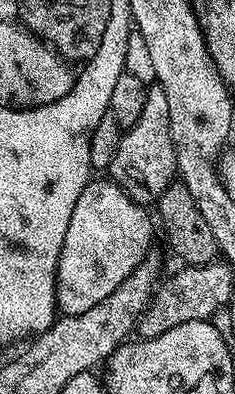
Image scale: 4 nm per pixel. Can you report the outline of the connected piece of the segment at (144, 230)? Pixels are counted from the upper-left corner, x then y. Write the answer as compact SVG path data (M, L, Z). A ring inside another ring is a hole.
M94 177L91 178L90 182L87 183L86 188L84 189L84 193L80 193L80 201L76 201L76 205L72 209L72 221L68 221L68 233L64 233L64 249L60 249L60 261L58 262L58 268L56 269L56 301L58 302L57 310L61 312L62 315L75 315L76 313L84 313L87 309L92 309L92 305L100 305L100 301L104 301L104 297L109 297L112 292L119 287L119 285L124 285L124 281L128 278L128 276L135 271L141 263L151 254L150 251L150 242L154 239L154 225L156 227L155 220L152 218L150 220L150 215L145 206L141 203L137 203L136 201L132 201L132 197L128 197L128 193L124 193L124 189L120 189L120 185L116 185L114 180L109 177Z

